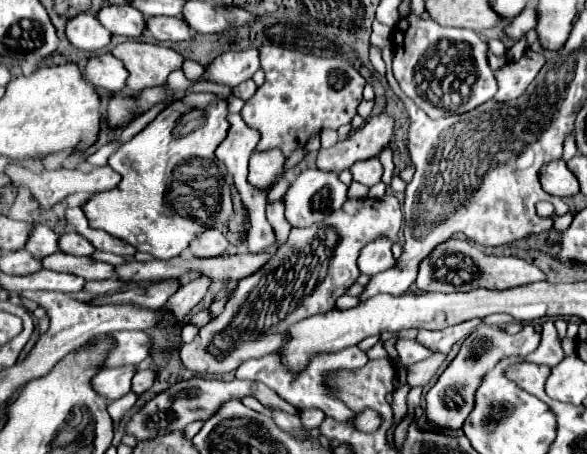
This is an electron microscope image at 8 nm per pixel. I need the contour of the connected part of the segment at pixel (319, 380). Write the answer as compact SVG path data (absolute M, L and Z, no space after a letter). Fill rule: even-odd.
M347 347L347 349L337 351L337 353L315 353L313 359L307 363L307 367L303 371L293 373L291 369L283 367L279 353L271 353L271 355L265 355L261 359L245 361L237 369L235 377L237 379L263 381L267 387L271 387L275 393L279 393L283 399L287 399L287 403L291 403L293 407L319 407L319 409L325 411L325 415L341 421L341 419L345 419L349 415L349 409L339 399L335 399L327 387L323 387L323 375L325 375L325 371L331 371L331 369L363 367L367 361L369 361L369 357L359 347Z

